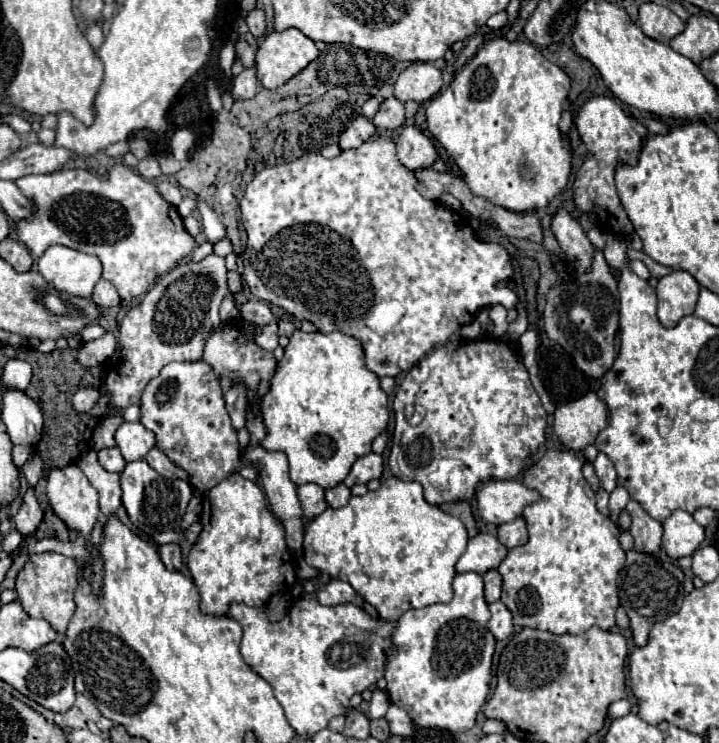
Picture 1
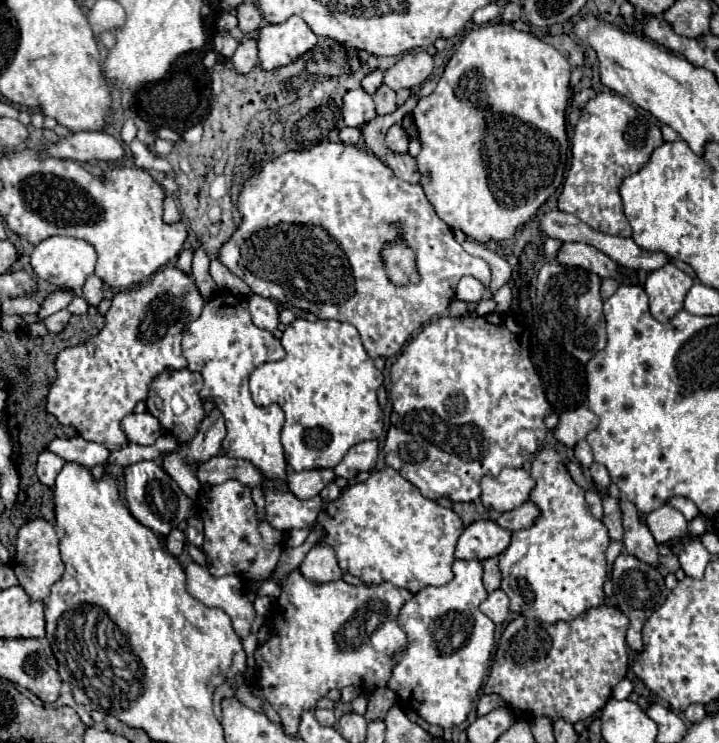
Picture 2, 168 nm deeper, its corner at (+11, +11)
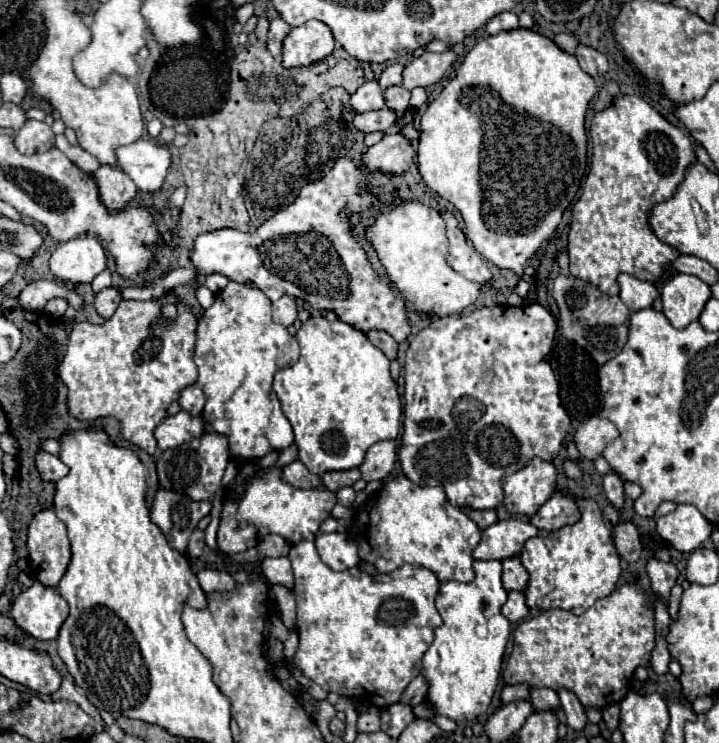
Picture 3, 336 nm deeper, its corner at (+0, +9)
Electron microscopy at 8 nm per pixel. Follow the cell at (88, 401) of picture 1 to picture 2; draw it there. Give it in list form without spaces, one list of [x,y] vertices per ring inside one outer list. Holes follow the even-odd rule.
[[[168,266],[160,270],[150,284],[144,284],[138,290],[118,292],[112,298],[110,310],[106,312],[104,328],[88,342],[66,348],[58,354],[56,358],[58,378],[54,380],[50,394],[46,398],[46,410],[52,416],[56,416],[60,424],[74,426],[84,440],[104,444],[110,452],[124,448],[128,444],[128,438],[124,436],[124,430],[120,426],[122,418],[132,414],[134,406],[140,400],[148,398],[148,384],[152,384],[152,380],[160,372],[168,368],[180,370],[186,366],[186,360],[180,348],[182,332],[184,328],[188,328],[188,324],[192,324],[192,320],[196,320],[196,316],[200,316],[202,306],[204,306],[204,300],[198,288],[194,286],[194,278],[184,274],[176,266]]]

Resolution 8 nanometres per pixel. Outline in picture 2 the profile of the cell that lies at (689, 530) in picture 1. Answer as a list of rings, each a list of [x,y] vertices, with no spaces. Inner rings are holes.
[[[668,504],[650,512],[646,518],[646,524],[658,544],[674,540],[674,538],[682,538],[688,532],[688,522],[682,516],[682,512],[678,512],[676,508]]]

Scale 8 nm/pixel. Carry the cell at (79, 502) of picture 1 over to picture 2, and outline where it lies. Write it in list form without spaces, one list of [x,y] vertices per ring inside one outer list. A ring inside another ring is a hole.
[[[44,450],[40,456],[38,456],[38,464],[36,464],[36,474],[40,478],[42,484],[46,486],[54,486],[54,478],[58,476],[58,472],[62,470],[64,466],[64,460],[48,450]]]

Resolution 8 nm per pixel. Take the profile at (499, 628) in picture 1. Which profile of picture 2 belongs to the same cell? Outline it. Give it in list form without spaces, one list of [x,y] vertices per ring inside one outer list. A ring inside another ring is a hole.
[[[494,590],[488,594],[488,598],[480,604],[480,610],[496,624],[504,622],[508,618],[508,596],[502,590]]]

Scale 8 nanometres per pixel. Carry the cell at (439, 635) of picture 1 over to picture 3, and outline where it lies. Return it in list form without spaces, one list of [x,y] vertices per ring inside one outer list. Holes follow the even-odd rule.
[[[475,560],[473,570],[475,580],[469,584],[455,580],[441,584],[435,606],[443,624],[435,628],[435,640],[425,652],[421,666],[421,676],[429,686],[427,700],[435,706],[437,714],[455,722],[475,720],[485,714],[499,682],[511,630],[507,618],[501,614],[501,606],[507,600],[507,592],[501,584],[501,562]]]

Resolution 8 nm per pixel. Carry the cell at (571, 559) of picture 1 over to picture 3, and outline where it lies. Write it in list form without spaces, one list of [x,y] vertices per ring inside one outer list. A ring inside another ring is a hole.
[[[577,498],[577,506],[579,506],[579,512],[581,512],[579,522],[565,526],[565,528],[559,528],[555,532],[547,532],[547,534],[539,532],[537,536],[533,536],[525,542],[525,548],[519,556],[521,564],[529,572],[529,582],[523,590],[523,594],[525,594],[525,602],[527,602],[529,610],[533,610],[533,612],[547,612],[547,610],[561,608],[561,610],[567,610],[571,614],[581,616],[599,598],[609,596],[615,590],[615,584],[621,576],[619,554],[615,550],[609,524],[603,520],[597,502],[589,500],[589,498]]]

